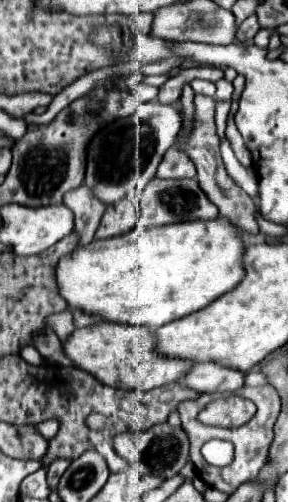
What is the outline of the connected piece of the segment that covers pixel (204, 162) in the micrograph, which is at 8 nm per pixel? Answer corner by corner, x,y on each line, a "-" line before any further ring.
196,96
196,122
194,132
188,140
182,142
182,150
186,150
196,164
198,170
198,184
206,192
206,196
218,206
220,216
226,216
238,230
244,230
248,234
260,234
258,222
256,222
256,202
234,184
234,180
226,174
226,168
220,158
220,138
216,134
214,124
214,98
210,96

